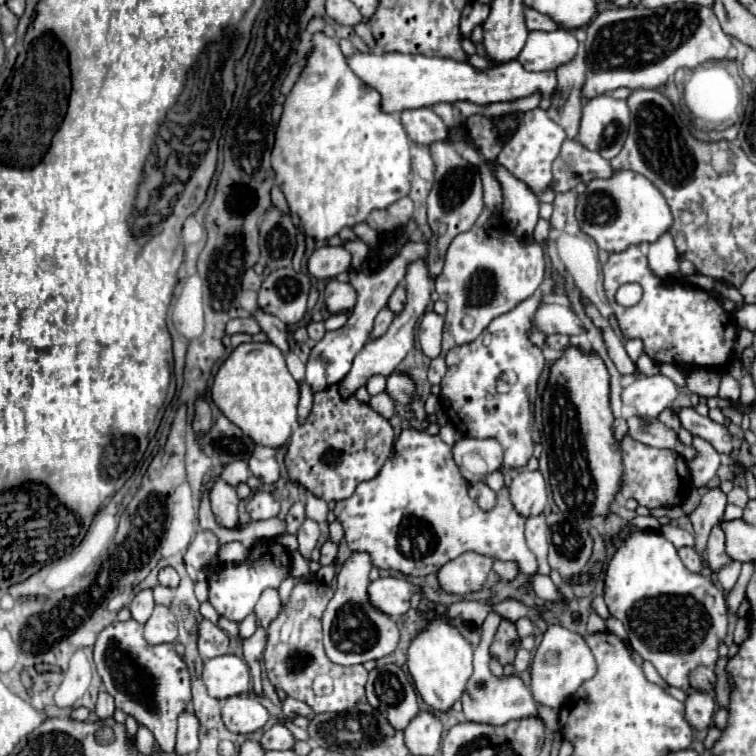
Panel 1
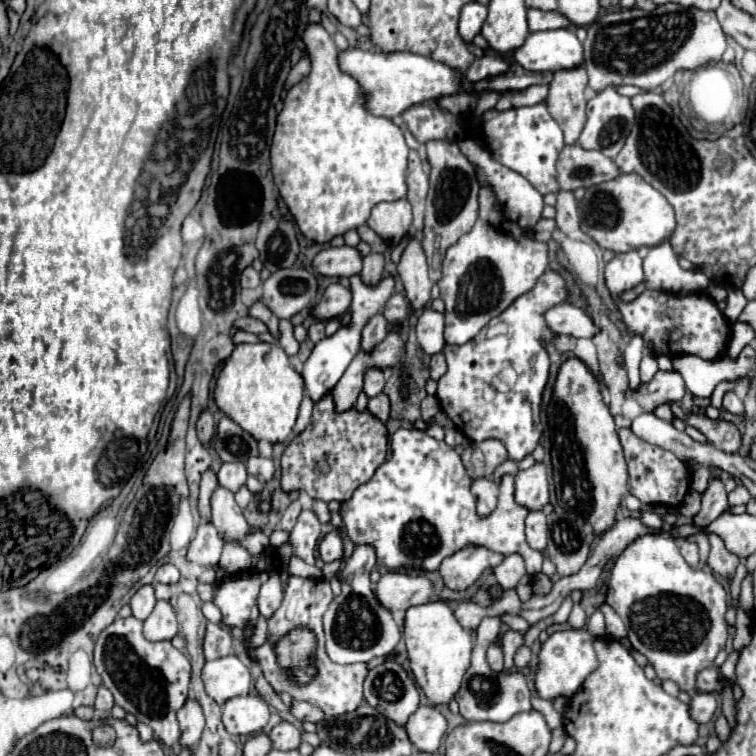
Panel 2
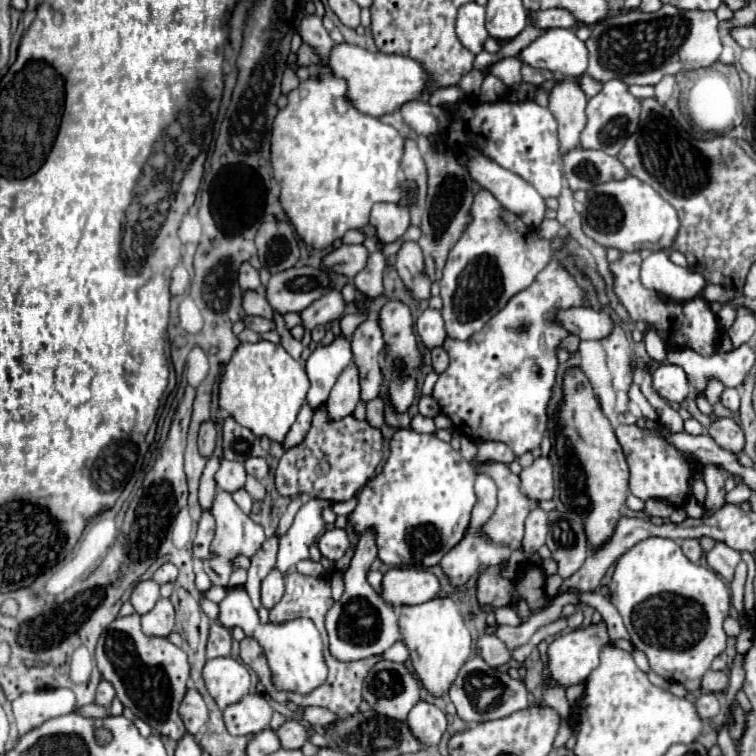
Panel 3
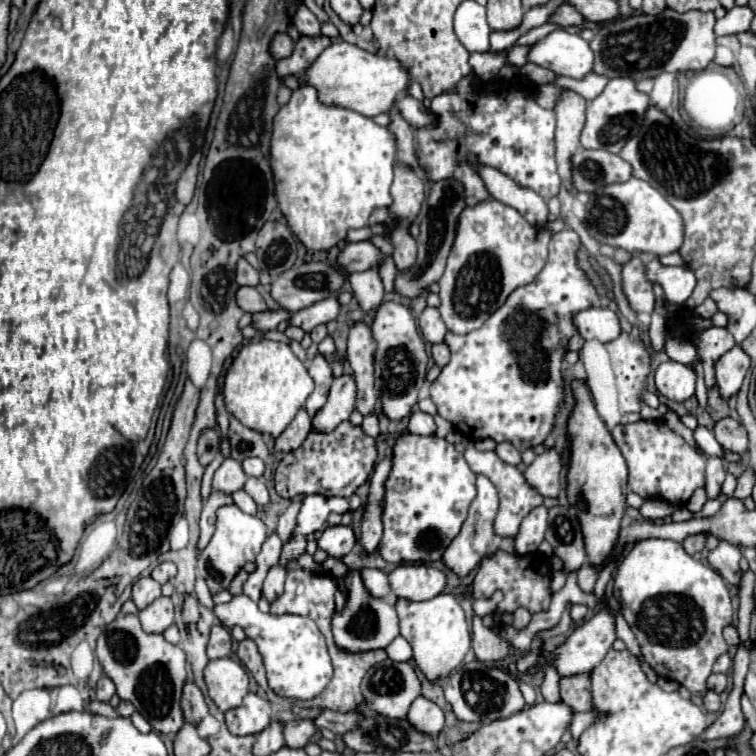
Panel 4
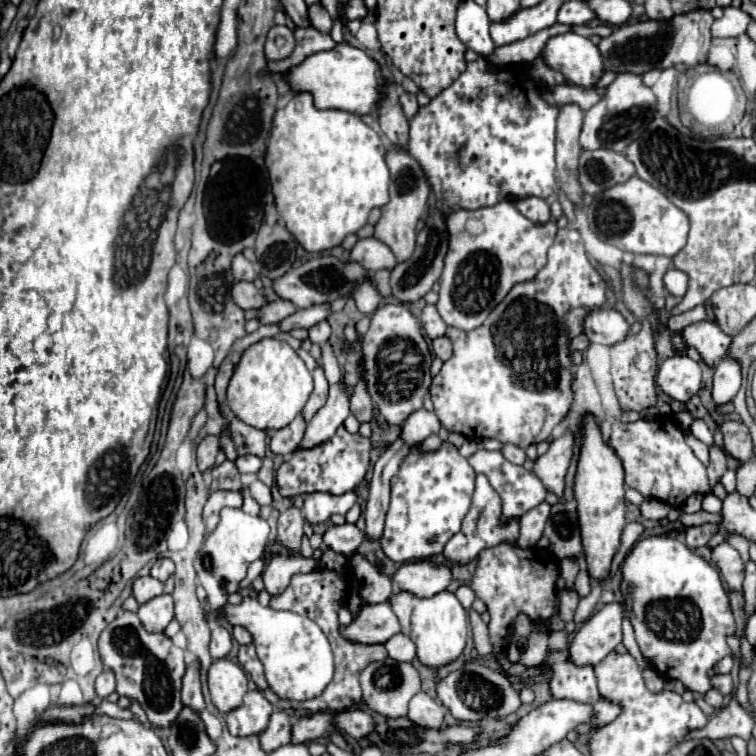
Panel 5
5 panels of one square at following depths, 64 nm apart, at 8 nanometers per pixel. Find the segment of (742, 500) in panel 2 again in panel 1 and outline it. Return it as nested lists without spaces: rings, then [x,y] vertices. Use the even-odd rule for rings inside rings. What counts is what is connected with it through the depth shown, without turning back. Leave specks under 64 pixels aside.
[[[736,486],[736,488],[728,494],[728,502],[730,502],[730,504],[736,504],[736,506],[740,506],[740,508],[744,508],[748,500],[750,500],[750,498],[748,498],[746,490],[740,488],[740,486]]]

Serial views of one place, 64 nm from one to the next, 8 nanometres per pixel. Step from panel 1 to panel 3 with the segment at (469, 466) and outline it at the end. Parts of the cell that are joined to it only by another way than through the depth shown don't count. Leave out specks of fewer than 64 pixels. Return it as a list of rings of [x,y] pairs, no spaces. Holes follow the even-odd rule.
[[[482,442],[478,450],[480,462],[504,462],[510,464],[516,460],[516,454],[504,442]]]

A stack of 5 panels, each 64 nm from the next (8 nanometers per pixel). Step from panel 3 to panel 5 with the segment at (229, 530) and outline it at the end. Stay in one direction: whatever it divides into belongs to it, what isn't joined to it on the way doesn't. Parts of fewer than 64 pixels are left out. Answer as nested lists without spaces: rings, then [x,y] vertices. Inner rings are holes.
[[[224,508],[220,512],[220,522],[214,532],[210,532],[200,548],[200,554],[194,562],[200,584],[206,590],[204,618],[218,620],[224,616],[224,606],[228,604],[228,594],[238,592],[240,582],[246,578],[250,562],[260,560],[266,548],[270,526],[260,516],[250,516],[240,508]]]

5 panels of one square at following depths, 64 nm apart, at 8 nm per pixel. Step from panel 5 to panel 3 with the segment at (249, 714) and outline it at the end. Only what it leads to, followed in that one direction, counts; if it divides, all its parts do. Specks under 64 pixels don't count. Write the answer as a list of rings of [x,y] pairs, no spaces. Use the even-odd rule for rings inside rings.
[[[248,694],[224,710],[224,722],[232,736],[258,734],[268,728],[274,710],[260,694]]]

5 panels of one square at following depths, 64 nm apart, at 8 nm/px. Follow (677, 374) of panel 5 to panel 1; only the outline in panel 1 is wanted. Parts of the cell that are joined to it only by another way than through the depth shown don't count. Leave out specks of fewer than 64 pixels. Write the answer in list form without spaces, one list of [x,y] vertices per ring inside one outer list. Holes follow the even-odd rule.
[[[656,374],[650,378],[636,378],[630,386],[624,388],[622,400],[624,404],[634,404],[640,416],[652,420],[658,418],[658,414],[670,406],[678,394],[680,388],[670,378]]]

